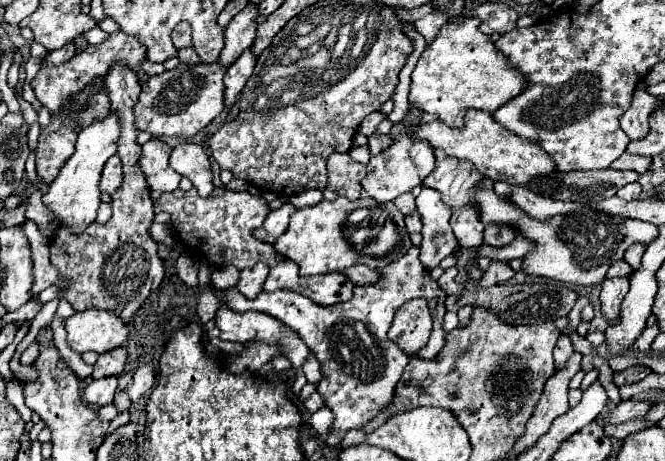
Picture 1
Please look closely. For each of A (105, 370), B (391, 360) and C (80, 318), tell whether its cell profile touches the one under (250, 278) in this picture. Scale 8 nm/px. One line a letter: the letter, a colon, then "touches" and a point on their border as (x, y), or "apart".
A: apart
B: touches (245, 295)
C: apart

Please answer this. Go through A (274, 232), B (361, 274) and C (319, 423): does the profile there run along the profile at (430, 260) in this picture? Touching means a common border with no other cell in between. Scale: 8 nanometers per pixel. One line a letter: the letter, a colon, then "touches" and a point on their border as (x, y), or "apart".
A: apart
B: apart
C: apart

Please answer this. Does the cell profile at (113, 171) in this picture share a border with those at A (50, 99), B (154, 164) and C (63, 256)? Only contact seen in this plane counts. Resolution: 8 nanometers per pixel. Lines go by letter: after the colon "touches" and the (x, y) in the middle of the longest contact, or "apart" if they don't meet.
A: apart
B: apart
C: touches (122, 173)

